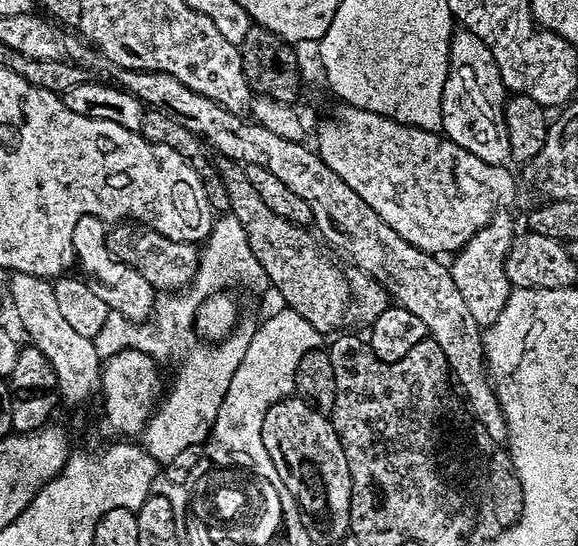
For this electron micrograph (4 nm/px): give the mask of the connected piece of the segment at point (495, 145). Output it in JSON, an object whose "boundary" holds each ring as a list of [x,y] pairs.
{"boundary":[[[458,30],[450,37],[450,53],[448,54],[448,78],[444,78],[444,94],[442,95],[442,126],[441,131],[447,140],[456,142],[468,154],[476,154],[489,164],[506,164],[510,160],[508,134],[504,122],[504,110],[508,99],[508,90],[500,78],[500,70],[496,66],[496,58],[492,58],[492,50],[476,38],[476,34]]]}

